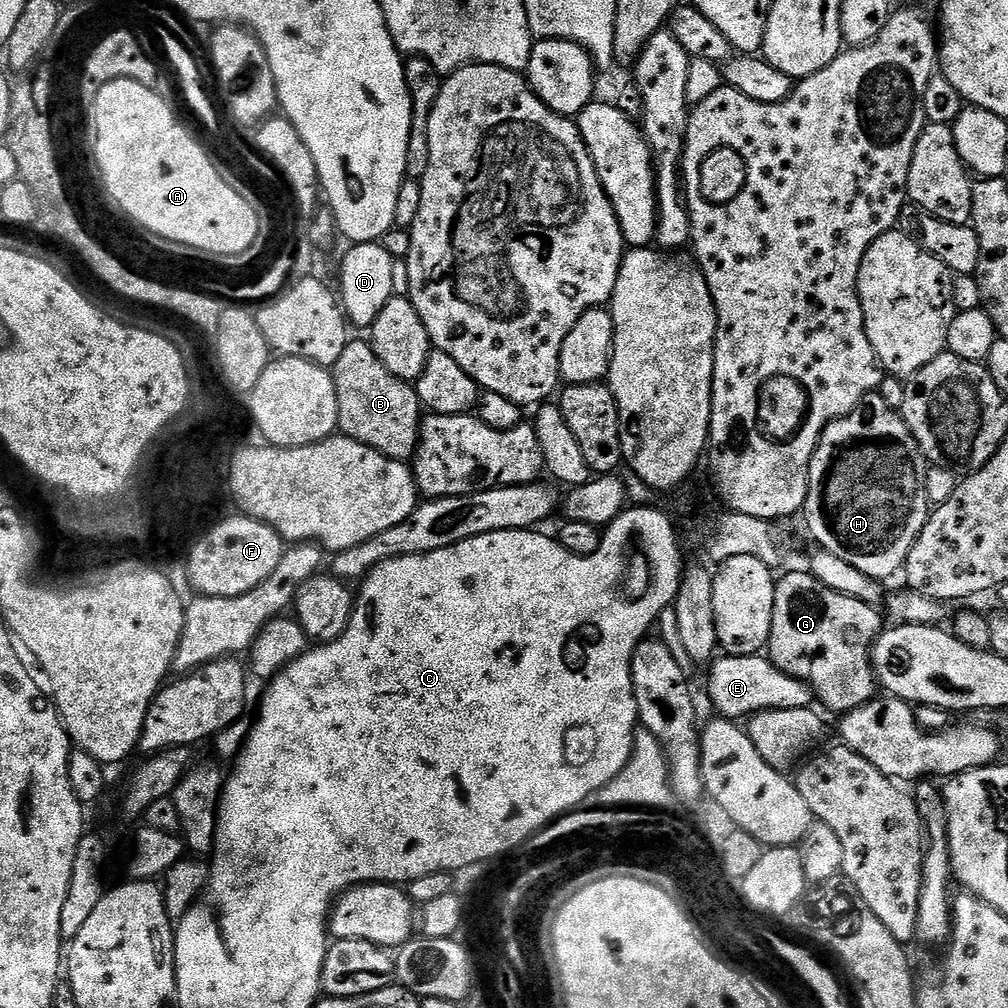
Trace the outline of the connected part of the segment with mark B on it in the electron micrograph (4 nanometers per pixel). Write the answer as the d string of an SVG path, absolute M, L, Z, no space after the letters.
M349 339L346 350L338 357L338 362L330 369L334 390L338 398L338 428L343 435L354 438L391 460L411 461L420 444L420 425L422 423L422 405L415 387L407 380L399 380L374 354L371 343L367 339Z

